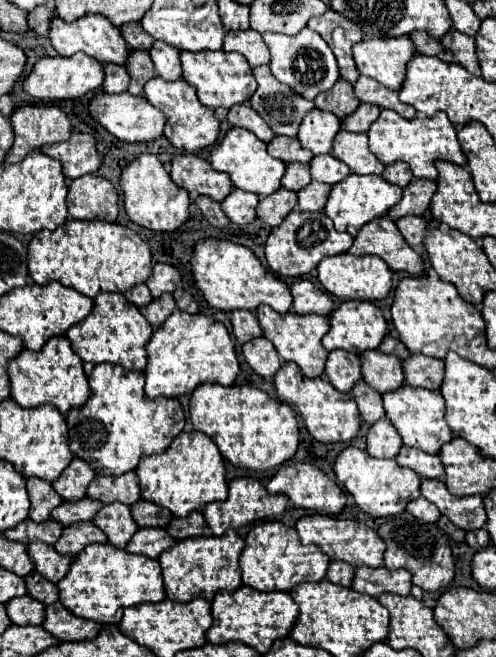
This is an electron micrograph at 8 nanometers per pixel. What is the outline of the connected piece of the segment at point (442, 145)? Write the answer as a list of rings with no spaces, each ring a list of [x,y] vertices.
[[[382,109],[380,117],[368,129],[368,147],[384,165],[390,165],[394,161],[404,161],[410,165],[414,177],[424,177],[424,179],[436,179],[436,167],[434,167],[436,159],[450,161],[456,165],[466,163],[466,157],[456,139],[456,129],[442,111],[436,113],[434,117],[404,119],[396,111]]]

